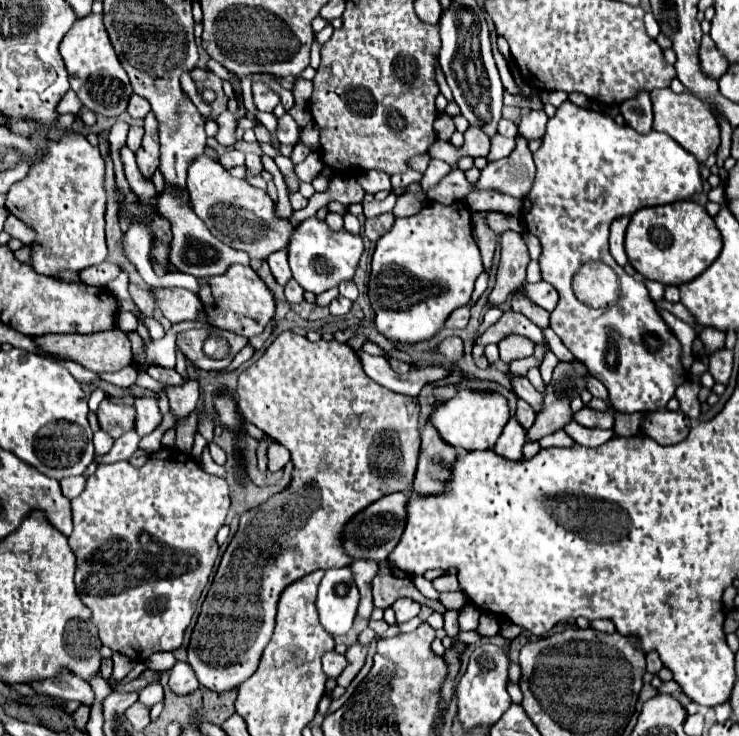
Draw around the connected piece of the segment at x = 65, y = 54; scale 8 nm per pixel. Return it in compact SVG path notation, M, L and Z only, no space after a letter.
M88 14L80 18L72 26L72 30L64 36L60 44L60 54L70 74L70 86L88 110L102 116L118 116L126 110L128 98L132 94L132 86L130 86L126 70L118 62L118 56L110 44L108 32L104 30L102 16Z

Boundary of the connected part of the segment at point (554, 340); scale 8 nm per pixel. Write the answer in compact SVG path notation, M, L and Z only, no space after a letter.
M548 327L544 333L548 344L550 345L550 350L552 350L552 352L554 352L554 354L556 354L560 360L568 360L568 362L570 362L570 360L574 358L574 356L570 354L570 350L564 346L564 342L562 342L562 340L556 336L556 332Z

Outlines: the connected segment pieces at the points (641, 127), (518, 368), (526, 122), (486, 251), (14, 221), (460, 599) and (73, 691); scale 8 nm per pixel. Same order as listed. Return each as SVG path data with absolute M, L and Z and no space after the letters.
M644 92L642 96L634 96L622 104L622 116L628 126L632 126L638 132L650 132L652 130L652 102L650 92Z
M512 360L510 362L510 372L512 374L520 374L520 376L526 376L526 372L534 366L538 366L540 362L538 360Z
M530 110L528 114L522 116L518 124L518 132L528 140L542 138L546 132L546 122L548 122L548 116L544 110Z
M474 214L472 216L472 232L474 232L474 240L480 246L482 252L482 260L484 260L484 268L486 272L490 270L492 264L492 256L494 256L494 248L498 244L498 234L494 234L482 220L482 214Z
M12 214L6 218L4 232L8 232L12 238L22 240L22 244L30 244L30 242L32 242L32 238L34 238L34 232L30 232L30 230L26 228L26 224L24 224L24 222L20 222L20 220L18 220L16 216L12 216Z
M440 594L440 602L448 608L448 610L462 610L466 604L466 598L460 594Z
M60 670L56 678L44 678L40 682L28 682L36 692L48 694L48 696L58 696L62 700L78 700L82 704L92 706L94 694L88 682L82 678L76 678L70 670Z

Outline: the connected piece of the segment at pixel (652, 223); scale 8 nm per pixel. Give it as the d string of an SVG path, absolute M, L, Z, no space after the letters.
M682 200L638 210L626 230L626 254L630 264L646 280L664 286L680 286L700 276L720 254L722 238L712 216L696 202Z

